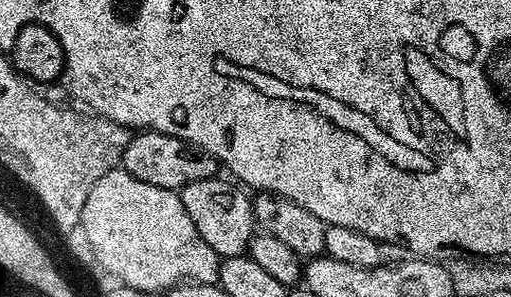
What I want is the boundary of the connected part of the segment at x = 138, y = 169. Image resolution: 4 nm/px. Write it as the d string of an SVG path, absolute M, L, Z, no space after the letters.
M144 130L135 133L130 139L128 148L124 148L121 169L144 184L180 192L196 180L213 178L219 173L220 163L208 152L180 140L176 136L161 134L155 130Z

